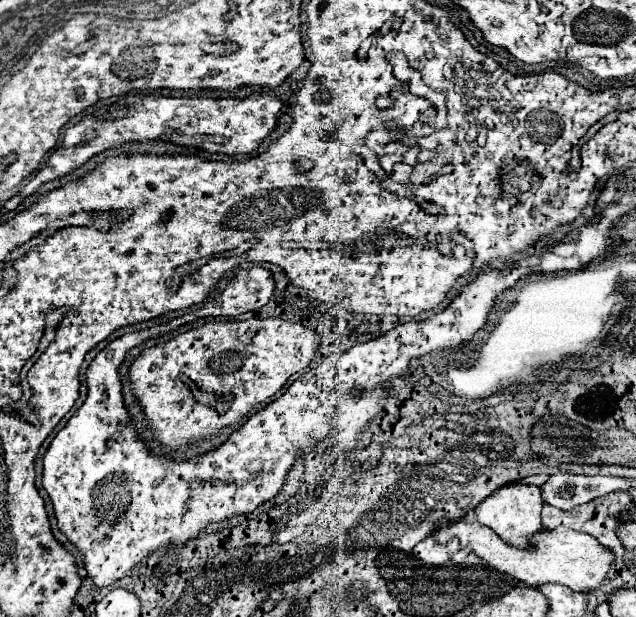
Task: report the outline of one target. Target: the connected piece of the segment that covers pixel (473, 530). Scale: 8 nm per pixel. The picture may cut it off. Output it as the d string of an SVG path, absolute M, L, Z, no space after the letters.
M468 518L454 520L454 522L440 520L438 528L434 532L434 538L440 542L446 542L454 536L460 538L462 548L466 548L466 544L468 544L472 548L472 552L476 552L492 568L506 572L512 578L516 578L528 586L540 586L540 584L552 582L552 584L564 584L564 586L572 588L574 592L598 590L600 584L606 580L610 566L614 564L614 552L610 548L602 546L590 534L574 532L564 526L558 526L556 530L546 530L546 532L540 532L538 536L534 536L536 546L532 550L518 550L518 548L504 544L504 540L500 540L492 530L484 528L476 520L468 520Z

